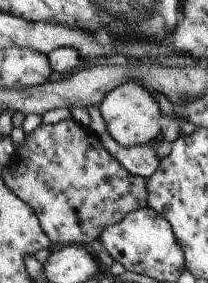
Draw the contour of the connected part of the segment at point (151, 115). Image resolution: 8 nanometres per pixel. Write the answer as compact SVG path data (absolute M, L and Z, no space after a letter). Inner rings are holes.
M130 81L123 83L123 85L118 85L113 91L105 95L98 108L103 121L105 121L105 127L107 127L109 135L123 147L149 143L161 131L161 125L159 125L161 111L159 111L159 107L157 107L157 103L151 97L151 92L148 91L147 87L143 87L137 82Z

